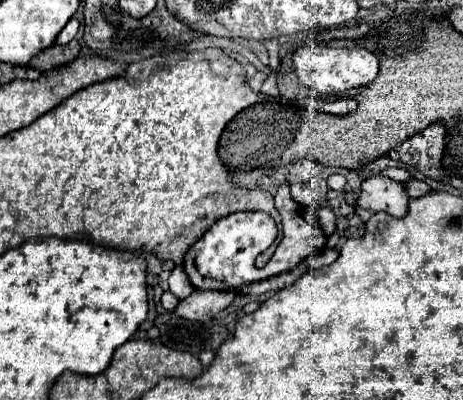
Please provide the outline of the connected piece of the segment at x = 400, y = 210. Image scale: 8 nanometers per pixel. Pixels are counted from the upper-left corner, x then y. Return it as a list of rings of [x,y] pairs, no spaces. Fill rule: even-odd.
[[[374,175],[362,183],[362,193],[356,201],[358,207],[368,209],[372,213],[386,211],[394,217],[404,217],[408,213],[410,195],[406,193],[404,183],[398,183],[390,177]]]

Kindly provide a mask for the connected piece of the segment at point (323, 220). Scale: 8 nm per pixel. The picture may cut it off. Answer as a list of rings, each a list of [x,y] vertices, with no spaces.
[[[318,209],[318,221],[326,235],[332,235],[336,231],[336,215],[332,209]]]

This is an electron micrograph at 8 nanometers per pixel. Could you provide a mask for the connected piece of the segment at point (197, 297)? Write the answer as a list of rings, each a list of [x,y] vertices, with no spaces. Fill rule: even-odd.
[[[196,289],[190,297],[182,299],[176,307],[176,315],[190,319],[190,321],[210,321],[216,313],[226,309],[232,299],[234,291],[202,291]]]

